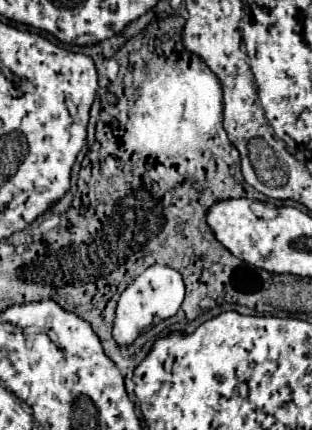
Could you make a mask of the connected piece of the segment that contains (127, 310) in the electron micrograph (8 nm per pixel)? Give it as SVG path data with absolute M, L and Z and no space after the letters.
M153 265L149 269L145 269L123 293L117 305L117 315L115 315L115 323L113 323L113 337L119 345L129 345L131 341L135 341L141 333L145 333L147 329L151 329L153 325L157 325L157 319L169 319L177 313L177 309L181 307L185 297L185 281L181 277L181 273L173 267L165 267L165 265Z

